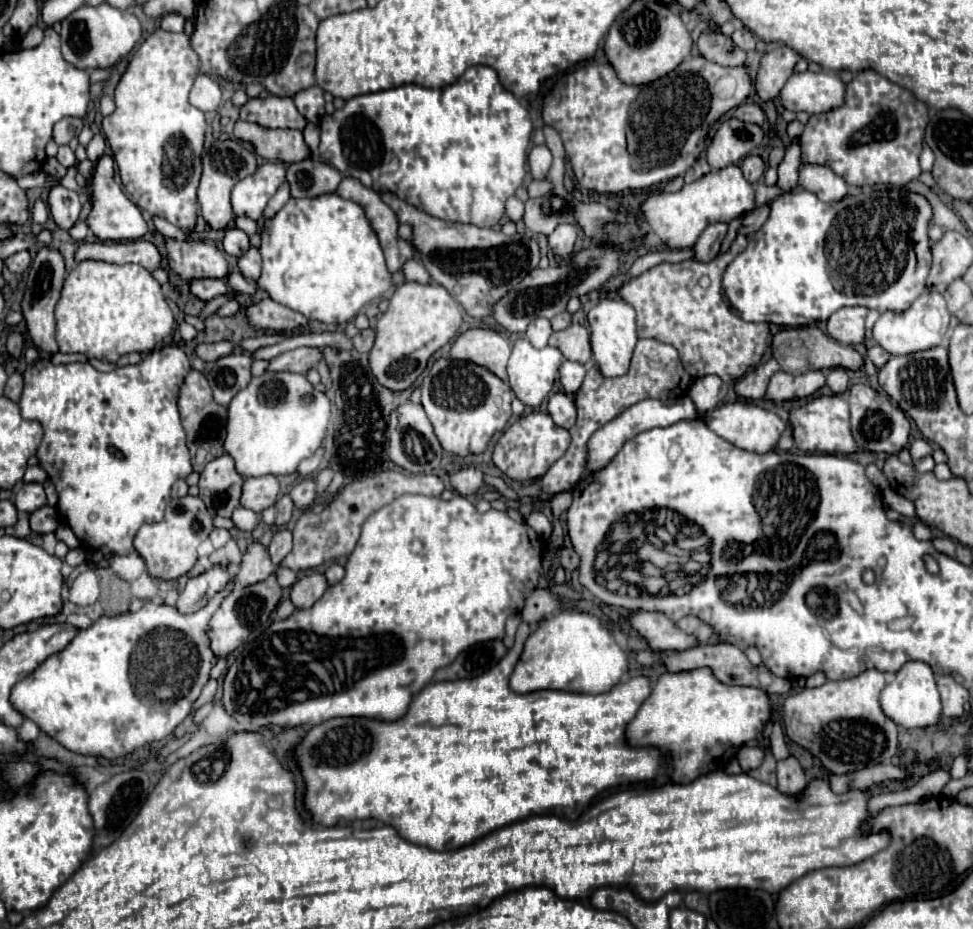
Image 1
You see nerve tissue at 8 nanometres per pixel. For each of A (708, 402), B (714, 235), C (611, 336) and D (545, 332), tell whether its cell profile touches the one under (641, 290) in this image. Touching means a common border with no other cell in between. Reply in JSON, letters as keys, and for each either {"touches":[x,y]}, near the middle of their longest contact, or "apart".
{"A":{"touches":[713,375]},"B":{"touches":[705,261]},"C":{"touches":[634,310]},"D":"apart"}

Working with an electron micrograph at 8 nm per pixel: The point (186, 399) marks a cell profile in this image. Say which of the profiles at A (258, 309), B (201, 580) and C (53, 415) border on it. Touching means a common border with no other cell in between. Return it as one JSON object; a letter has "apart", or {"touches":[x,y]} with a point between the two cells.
{"A":"apart","B":"apart","C":{"touches":[181,422]}}

